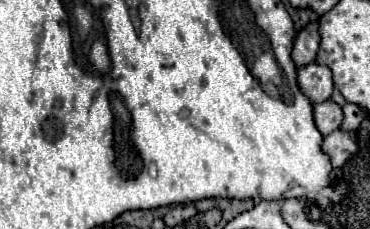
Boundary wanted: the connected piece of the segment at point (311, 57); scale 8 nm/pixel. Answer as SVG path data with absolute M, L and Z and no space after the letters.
M317 22L307 24L295 38L293 44L293 52L291 58L297 64L297 68L315 62L317 56L317 48L319 48L319 32L317 32Z

